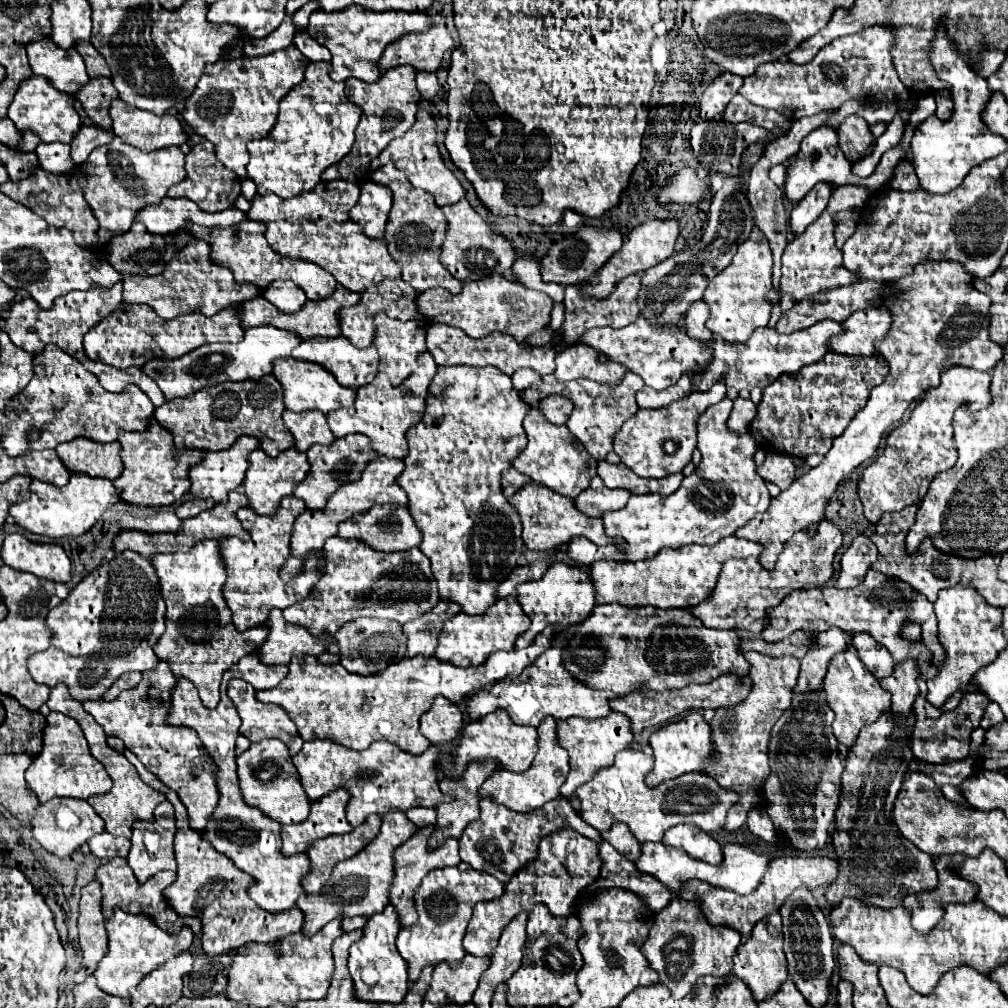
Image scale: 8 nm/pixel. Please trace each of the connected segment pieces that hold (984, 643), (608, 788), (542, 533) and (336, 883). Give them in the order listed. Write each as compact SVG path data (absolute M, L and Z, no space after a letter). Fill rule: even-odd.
M962 586L942 590L938 594L938 600L934 602L934 612L938 618L938 642L942 644L946 652L944 664L938 668L938 674L930 680L926 680L926 700L934 708L942 708L944 702L956 694L956 690L964 690L972 674L980 670L980 666L986 666L996 658L996 654L1006 646L1006 638L1002 636L1000 628L1000 610L996 606L988 606L984 598L974 594L974 590L964 590Z
M632 748L618 752L610 768L598 770L590 782L576 788L576 798L580 800L578 816L598 832L610 830L614 822L624 822L640 844L660 842L664 830L676 826L680 822L680 816L688 818L704 832L722 830L726 812L736 800L736 794L732 794L732 790L720 790L720 786L716 786L716 782L712 782L712 778L702 772L688 772L676 780L648 788L644 786L648 768L650 758L646 758L642 752Z
M526 482L522 486L520 492L516 492L512 498L508 498L508 502L516 508L516 512L520 514L522 520L522 540L530 550L544 550L544 552L552 552L562 544L568 544L570 538L574 536L584 536L594 544L608 544L612 540L606 538L604 528L600 518L590 518L586 514L580 514L580 510L576 510L574 500L568 496L562 496L554 490L550 490L548 486L540 484L540 482Z
M394 810L384 814L380 834L364 850L360 850L360 854L340 862L332 870L328 882L322 886L320 894L316 896L306 894L304 898L296 902L296 908L302 910L304 914L302 932L306 936L312 936L336 918L350 918L350 916L368 918L370 914L384 910L388 904L388 886L392 884L392 850L400 846L402 842L406 842L408 838L412 838L414 832L416 832L416 826L406 818L404 812Z

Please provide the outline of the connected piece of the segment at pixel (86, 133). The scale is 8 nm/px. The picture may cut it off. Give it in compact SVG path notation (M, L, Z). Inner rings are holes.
M82 126L80 132L76 134L76 138L72 140L72 152L70 152L72 162L74 162L76 166L82 164L82 162L86 162L88 154L90 154L96 146L108 144L112 138L114 138L112 132L100 130L100 128L96 128L96 126Z

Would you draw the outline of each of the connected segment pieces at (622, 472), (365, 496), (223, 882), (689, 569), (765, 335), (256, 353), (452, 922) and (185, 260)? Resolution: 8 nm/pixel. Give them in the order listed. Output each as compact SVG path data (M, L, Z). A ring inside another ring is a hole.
M606 460L598 462L598 476L604 480L608 488L624 488L632 494L647 494L658 492L662 496L665 493L660 492L658 480L645 479L636 475L632 470L624 468L624 464L608 464Z
M378 456L376 460L372 460L362 478L358 482L350 482L348 486L342 486L340 490L336 490L336 494L332 494L326 502L326 506L322 510L304 510L300 514L300 518L296 518L294 522L294 530L292 530L292 542L290 542L290 556L284 562L284 566L280 568L280 578L284 582L292 580L296 574L300 574L304 570L304 558L308 556L308 552L314 550L322 550L324 542L336 534L338 524L350 520L354 514L364 514L368 512L372 506L376 504L398 504L398 506L408 506L408 496L404 494L404 490L396 484L396 478L402 474L404 470L404 462L396 460L396 458L388 458L388 456Z
M124 750L124 756L128 758L130 764L134 764L142 782L148 784L154 790L160 790L168 798L168 802L174 806L174 814L176 814L174 850L176 850L178 870L176 870L174 884L170 884L164 890L166 904L178 916L184 918L184 916L190 916L190 906L194 906L198 898L224 898L224 894L234 894L236 896L236 886L248 886L248 874L240 874L240 870L236 870L236 866L232 866L232 860L224 858L222 854L216 854L216 850L212 850L212 846L208 846L208 842L204 842L204 838L200 838L200 832L194 832L194 830L188 828L188 816L186 816L184 804L180 802L178 794L174 794L174 790L168 790L162 782L158 782L156 776L148 774L148 770L144 770L144 764L130 750Z
M736 536L722 538L716 546L682 546L680 550L660 550L656 558L648 562L608 562L600 560L590 566L590 578L600 594L598 604L618 602L626 608L656 606L656 608L684 608L702 602L708 596L708 590L716 586L722 562L728 558L758 558L760 544L740 540ZM708 552L716 558L708 558ZM696 562L696 564L694 564Z
M640 314L636 322L620 330L592 328L580 342L592 346L608 360L624 364L630 372L638 374L646 386L654 390L664 390L676 384L686 372L694 374L694 392L708 392L716 382L724 382L726 386L734 386L736 390L752 390L754 386L766 388L784 372L796 372L802 366L818 362L828 352L828 338L840 334L840 330L842 326L838 322L820 320L814 326L792 334L780 334L774 328L764 326L760 330L754 330L746 342L724 342L718 334L712 334L712 340L708 342L698 342L674 324L654 326Z
M256 326L244 332L244 340L232 346L224 344L204 344L180 358L174 360L150 360L142 370L158 384L164 398L170 402L174 398L186 398L200 388L208 388L220 382L244 382L258 380L272 372L272 360L290 356L290 350L296 348L300 338L288 334L286 330L276 330L274 326Z
M460 862L458 866L432 870L422 880L414 896L418 922L410 928L402 928L396 940L402 958L408 962L408 982L416 982L422 968L428 964L436 966L440 962L448 962L450 966L456 966L466 956L462 948L462 938L466 934L474 904L480 900L500 898L502 890L502 882L496 882L496 878L492 878L490 874L480 874L478 870L472 870L472 866L464 862Z
M190 240L176 256L166 264L164 272L158 276L128 276L123 279L123 302L148 304L160 318L172 320L180 314L200 312L204 316L214 316L216 312L244 302L244 298L254 298L260 294L252 284L236 284L232 272L210 262L210 246L202 240Z

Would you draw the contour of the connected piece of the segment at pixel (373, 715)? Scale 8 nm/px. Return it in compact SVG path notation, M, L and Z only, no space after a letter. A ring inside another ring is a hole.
M536 638L536 642L522 650L498 650L490 654L488 662L482 666L470 668L456 668L448 662L438 662L436 658L414 656L402 658L376 676L350 674L342 664L320 664L312 656L302 660L294 658L288 664L288 676L276 688L256 692L256 698L266 704L282 706L304 742L320 738L354 750L364 750L376 740L388 740L400 750L420 756L428 750L430 742L420 734L418 720L436 696L444 696L450 702L464 702L468 694L488 688L506 676L520 674L524 666L530 666L546 648L550 648L550 642L542 644Z

